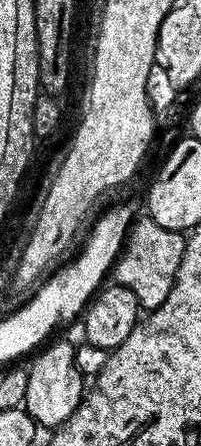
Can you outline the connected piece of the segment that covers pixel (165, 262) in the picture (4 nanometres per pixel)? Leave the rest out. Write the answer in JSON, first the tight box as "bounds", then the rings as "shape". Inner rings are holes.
{"bounds":[114,217,185,312],"shape":[[[150,217],[143,218],[132,223],[123,250],[114,264],[114,275],[116,273],[115,282],[130,289],[141,308],[149,312],[158,309],[158,305],[170,297],[170,289],[174,289],[178,265],[182,265],[185,236],[179,231],[162,229],[162,225]]]}

